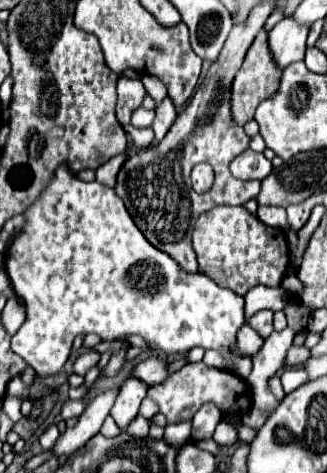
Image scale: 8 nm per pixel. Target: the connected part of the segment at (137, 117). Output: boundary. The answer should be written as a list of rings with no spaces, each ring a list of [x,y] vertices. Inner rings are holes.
[[[136,108],[132,114],[132,126],[136,128],[148,128],[154,120],[154,110],[146,110],[146,108]]]

